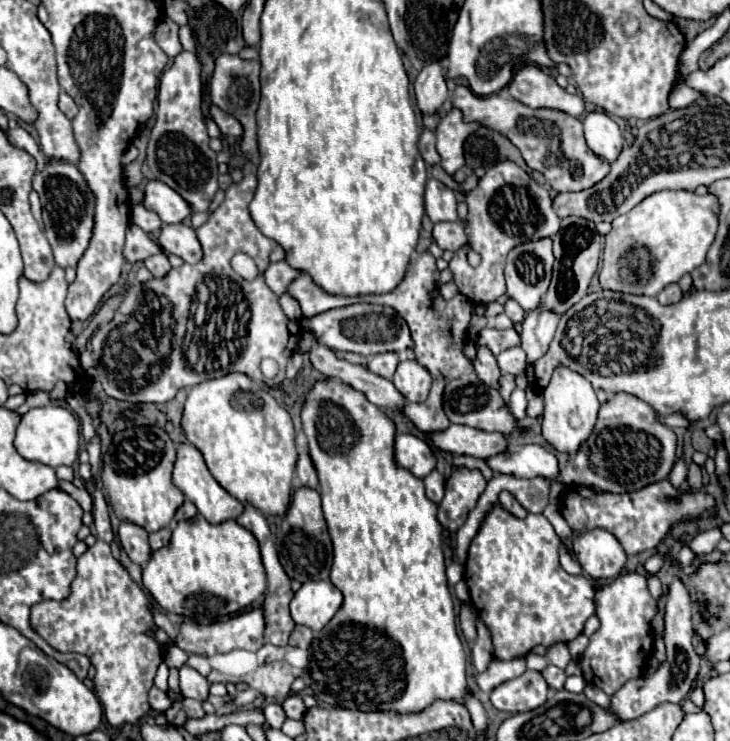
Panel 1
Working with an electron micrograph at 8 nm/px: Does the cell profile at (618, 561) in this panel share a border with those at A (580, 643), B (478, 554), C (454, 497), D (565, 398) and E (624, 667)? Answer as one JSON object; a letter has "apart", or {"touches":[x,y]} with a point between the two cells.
{"A":"apart","B":{"touches":[591,576]},"C":"apart","D":"apart","E":{"touches":[612,579]}}

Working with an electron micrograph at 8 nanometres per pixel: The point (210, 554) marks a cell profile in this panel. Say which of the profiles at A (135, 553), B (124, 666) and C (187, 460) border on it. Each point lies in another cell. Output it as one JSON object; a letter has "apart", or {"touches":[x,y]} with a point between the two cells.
{"A":{"touches":[149,559]},"B":{"touches":[150,597]},"C":{"touches":[212,522]}}

